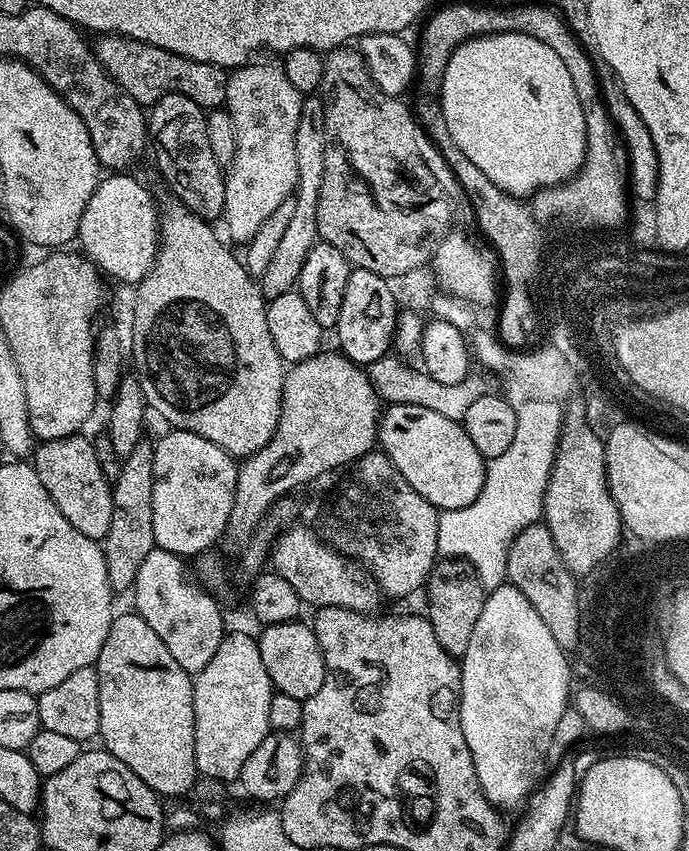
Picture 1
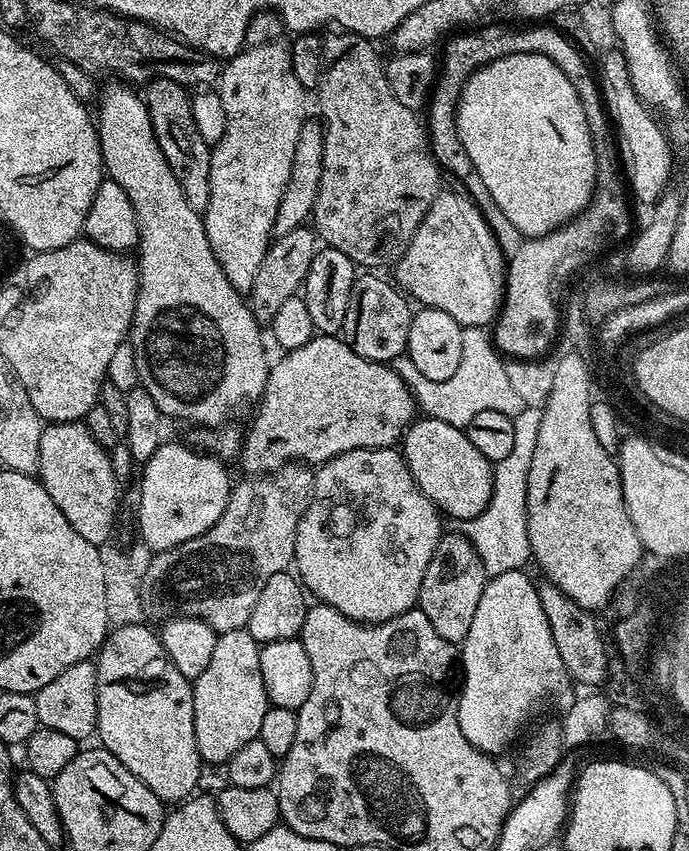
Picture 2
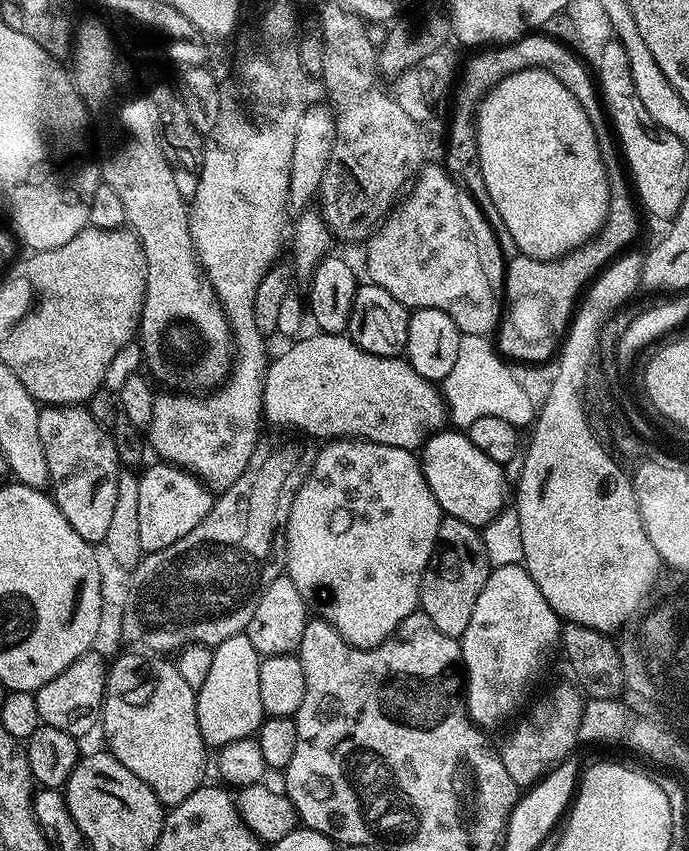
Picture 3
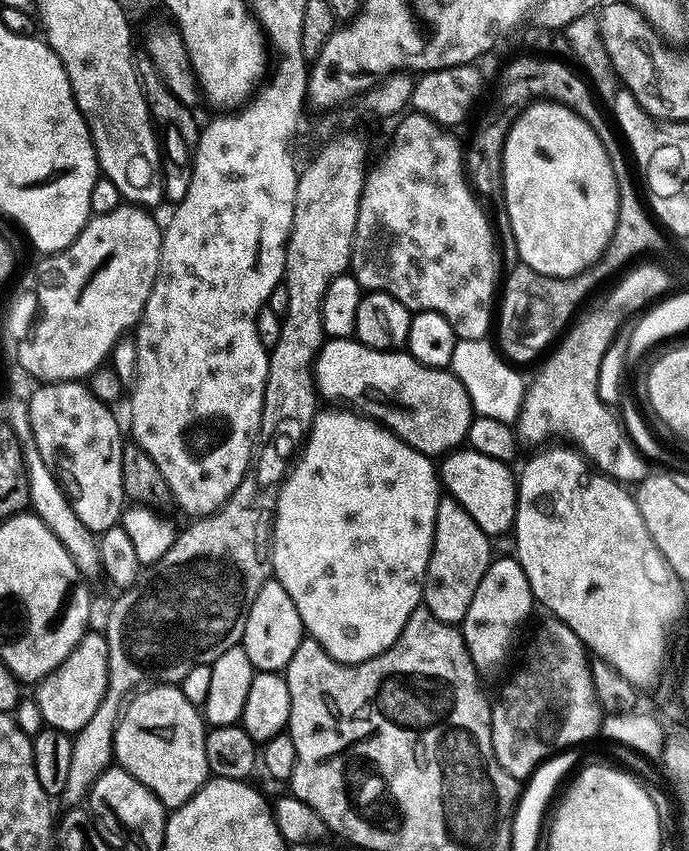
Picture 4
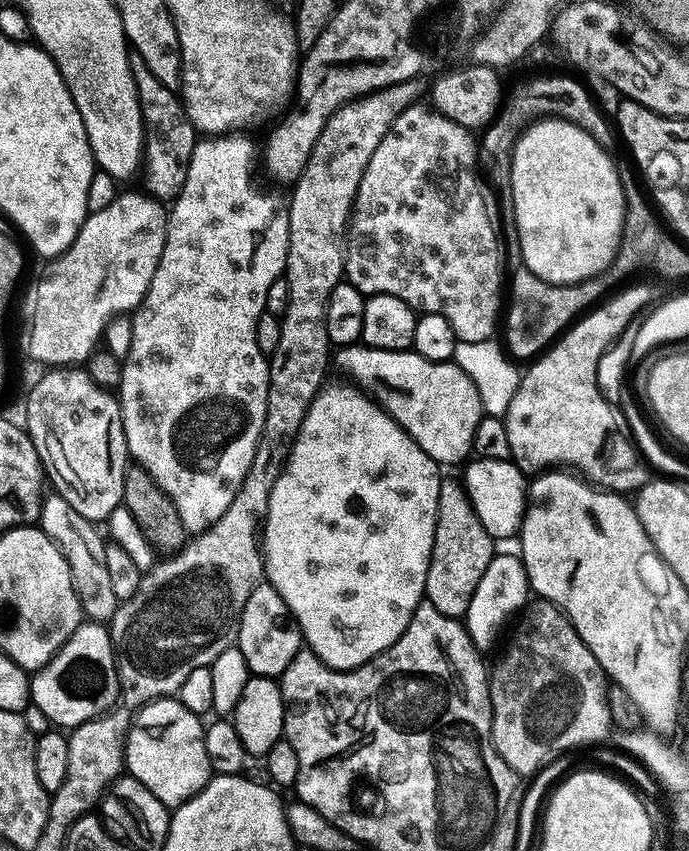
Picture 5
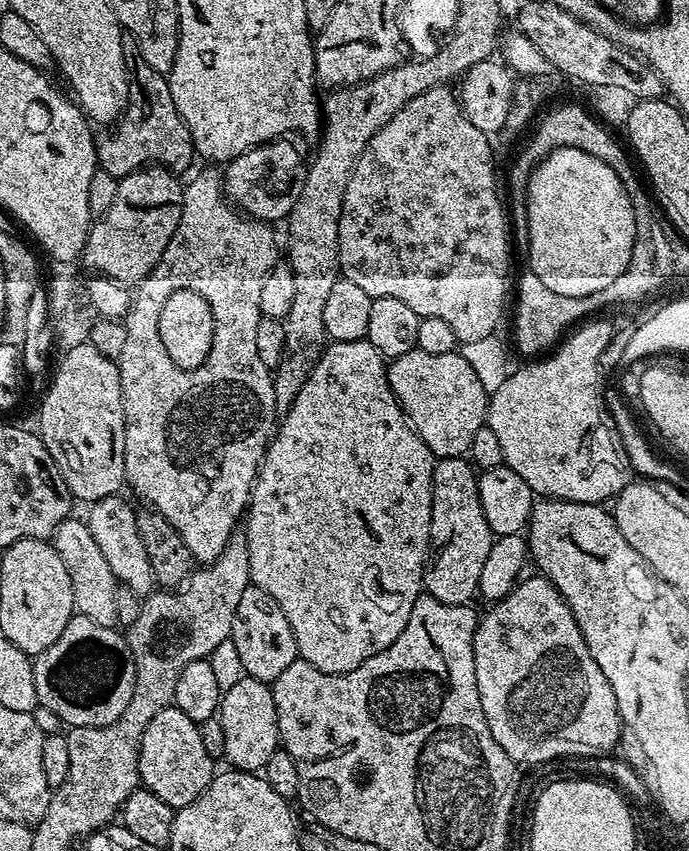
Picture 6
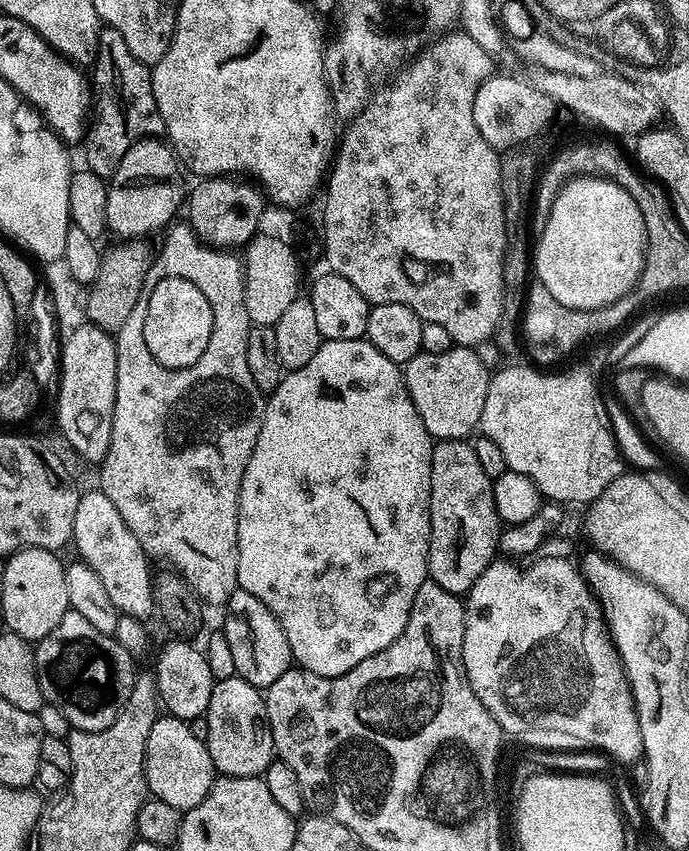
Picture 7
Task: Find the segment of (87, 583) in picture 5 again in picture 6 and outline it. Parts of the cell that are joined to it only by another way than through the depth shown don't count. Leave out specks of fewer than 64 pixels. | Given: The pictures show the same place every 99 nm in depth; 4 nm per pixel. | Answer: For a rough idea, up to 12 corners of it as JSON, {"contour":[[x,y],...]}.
{"contour":[[83,519],[50,538],[74,590],[74,609],[119,625],[118,582]]}

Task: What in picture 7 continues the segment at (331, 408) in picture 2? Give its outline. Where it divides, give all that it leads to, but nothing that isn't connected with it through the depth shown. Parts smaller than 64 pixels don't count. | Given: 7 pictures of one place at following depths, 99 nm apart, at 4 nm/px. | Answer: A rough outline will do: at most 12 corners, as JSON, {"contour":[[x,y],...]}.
{"contour":[[475,347],[403,365],[433,441],[479,429],[490,368]]}

